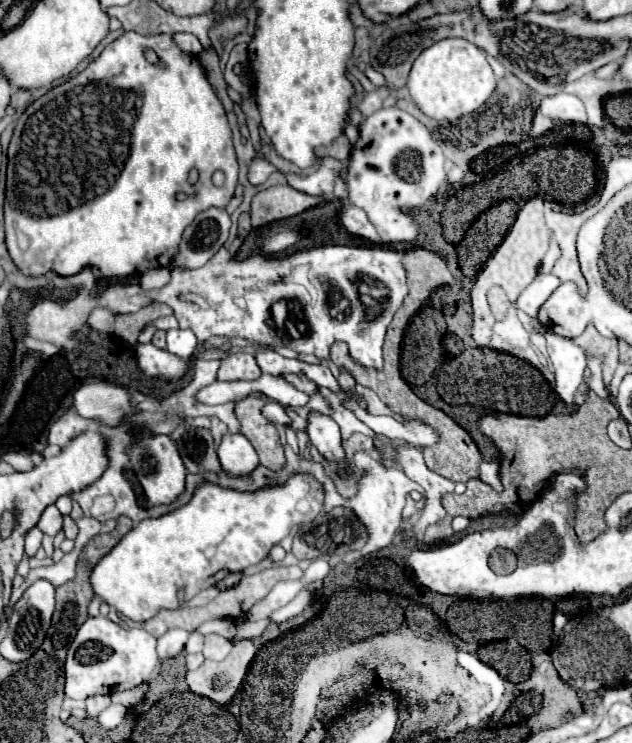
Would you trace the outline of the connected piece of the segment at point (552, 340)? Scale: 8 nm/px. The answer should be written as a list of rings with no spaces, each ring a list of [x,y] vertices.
[[[546,332],[548,354],[556,372],[556,394],[562,398],[566,406],[574,404],[576,392],[582,386],[582,376],[586,370],[584,352],[568,338],[562,338],[554,332]]]

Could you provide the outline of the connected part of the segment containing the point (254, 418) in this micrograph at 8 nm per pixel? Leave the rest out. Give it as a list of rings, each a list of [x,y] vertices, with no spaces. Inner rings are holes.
[[[252,392],[242,400],[236,400],[234,412],[240,422],[240,434],[244,434],[254,446],[260,464],[270,468],[272,472],[284,468],[286,456],[280,445],[278,431],[274,424],[264,418],[262,408],[268,404],[268,396],[262,392]],[[279,444],[279,445],[278,445]]]

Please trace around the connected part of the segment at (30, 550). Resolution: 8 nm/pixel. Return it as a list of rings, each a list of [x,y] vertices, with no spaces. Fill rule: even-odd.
[[[32,528],[26,534],[26,556],[34,556],[36,550],[40,548],[40,540],[42,540],[42,532],[38,528]]]

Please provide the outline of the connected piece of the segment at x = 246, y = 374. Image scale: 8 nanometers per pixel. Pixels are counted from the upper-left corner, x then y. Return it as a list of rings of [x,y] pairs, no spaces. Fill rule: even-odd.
[[[232,352],[228,358],[222,360],[218,380],[258,380],[260,368],[252,354],[248,352]]]

